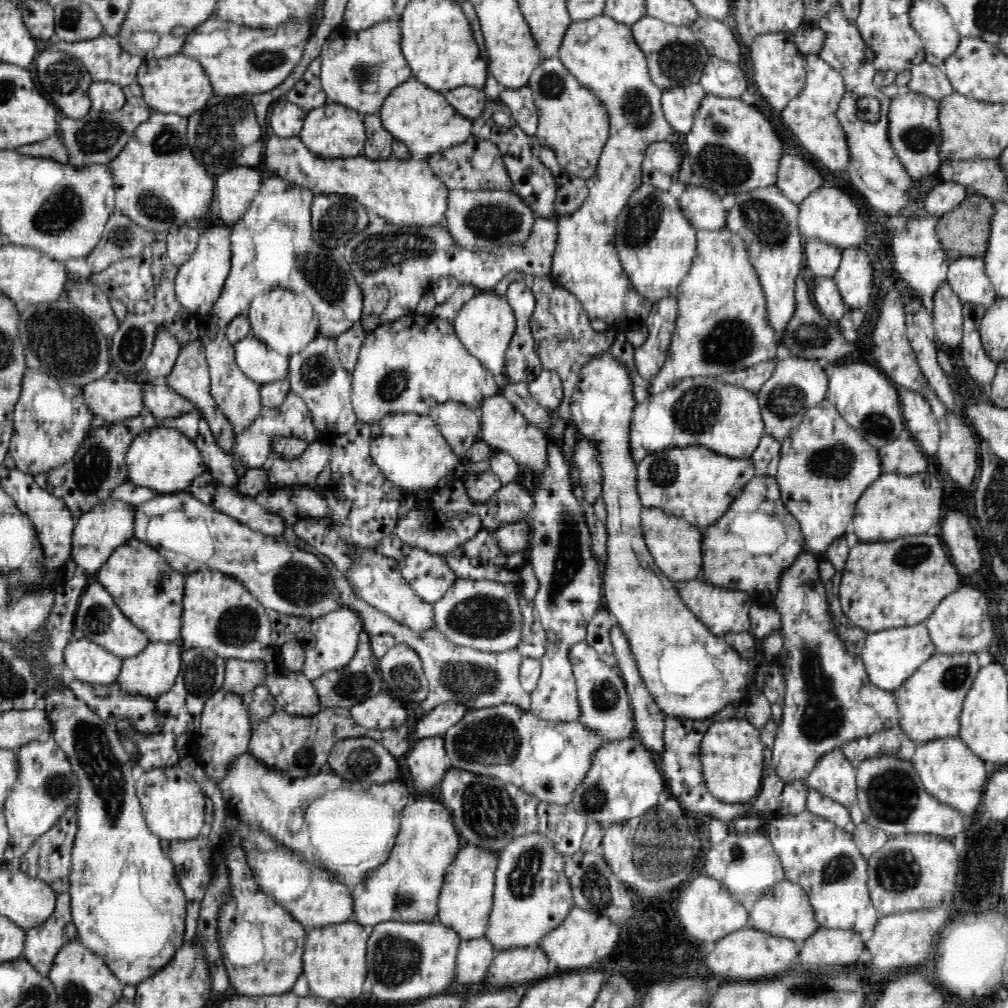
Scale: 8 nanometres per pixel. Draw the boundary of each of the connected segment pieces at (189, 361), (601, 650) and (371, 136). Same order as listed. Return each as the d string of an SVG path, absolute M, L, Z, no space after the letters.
M201 338L182 346L180 355L177 357L177 362L173 367L173 373L165 379L163 384L168 385L172 390L186 397L190 402L193 402L207 420L212 435L214 439L217 440L218 445L225 451L233 453L237 431L232 427L226 415L220 410L220 407L216 404L216 399L213 397L212 391L210 391L211 380L209 367L207 366L207 359L205 358L205 350L203 349Z
M609 611L598 612L591 618L586 630L587 643L599 654L599 657L610 667L617 668L618 659L610 641L610 630L615 622Z
M378 114L363 116L366 142L362 154L369 159L387 159L393 155L394 138L383 127Z

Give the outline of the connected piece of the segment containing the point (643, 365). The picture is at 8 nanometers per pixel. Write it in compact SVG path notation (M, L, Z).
M674 296L654 303L650 316L644 322L649 334L646 342L635 348L634 361L638 373L647 382L660 372L668 358L668 347L676 330L676 318L678 298Z

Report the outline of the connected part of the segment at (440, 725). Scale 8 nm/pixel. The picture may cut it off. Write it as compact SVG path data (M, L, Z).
M445 702L444 705L436 706L417 722L416 738L424 740L425 738L444 736L448 728L462 720L467 710L466 706L459 705L457 702Z

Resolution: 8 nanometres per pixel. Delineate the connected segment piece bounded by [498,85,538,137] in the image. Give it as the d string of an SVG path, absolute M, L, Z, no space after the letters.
M528 85L519 90L501 88L498 102L504 103L509 108L510 117L528 136L536 137L538 113L532 97L533 93Z

